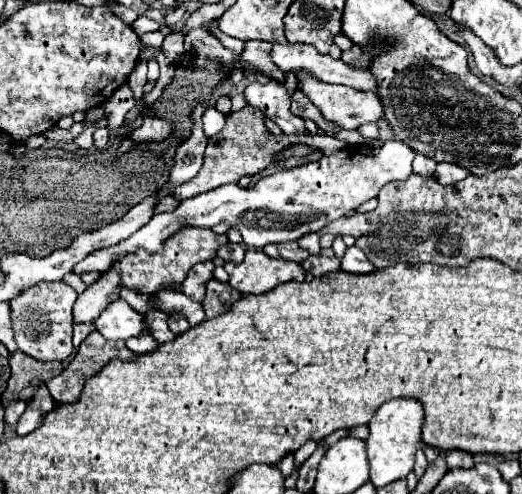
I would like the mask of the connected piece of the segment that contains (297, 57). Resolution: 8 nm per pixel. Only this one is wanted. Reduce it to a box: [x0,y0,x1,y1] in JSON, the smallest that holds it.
[271,44,377,90]

